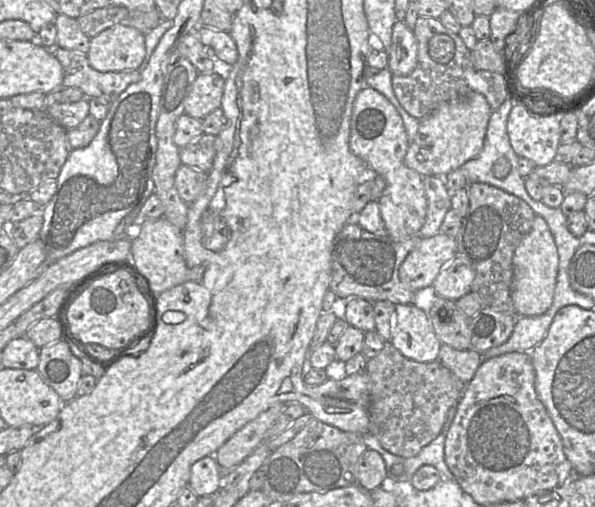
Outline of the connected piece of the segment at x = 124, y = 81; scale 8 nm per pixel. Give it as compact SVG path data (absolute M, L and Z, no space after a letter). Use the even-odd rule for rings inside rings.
M59 47L53 48L52 52L64 71L62 88L79 88L84 93L85 98L88 99L98 98L101 102L113 103L129 85L137 83L141 79L139 69L122 72L100 72L90 66L87 54Z

